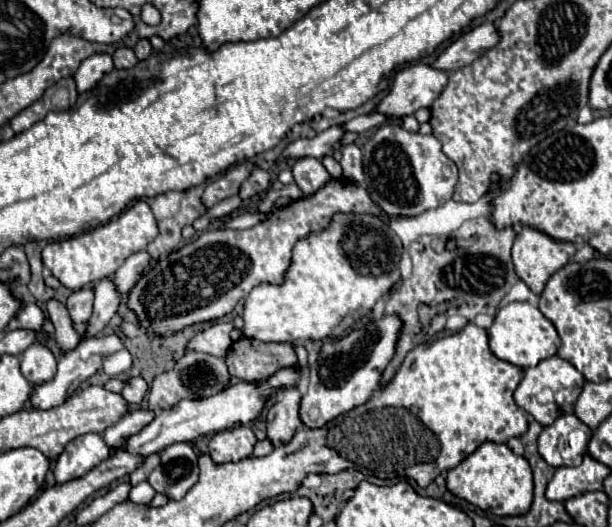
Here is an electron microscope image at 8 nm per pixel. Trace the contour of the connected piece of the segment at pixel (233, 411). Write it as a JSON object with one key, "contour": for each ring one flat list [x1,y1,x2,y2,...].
{"contour":[[287,367,287,369,277,371,271,379,267,379,263,383,237,383,237,385,229,385,225,391,221,391,221,393,217,393,213,397,207,397,207,399,179,401,177,405,157,413,155,419,141,433,133,435,127,441,125,449,131,451,131,453,139,453,139,455,147,457,151,453,163,451,165,447,169,447,173,443,189,443,195,437,217,433,217,431,233,427,237,423,247,425,251,419,255,419,261,413,261,409,263,409,265,401,269,399,269,395,277,393,279,387,297,385,299,377,301,377,301,371,297,371,295,367]]}

